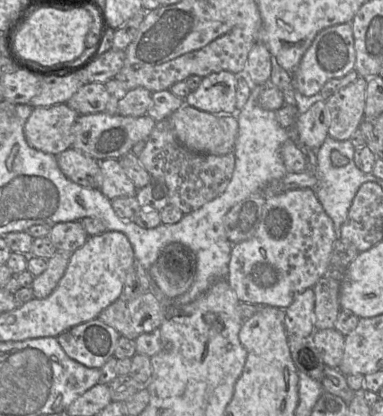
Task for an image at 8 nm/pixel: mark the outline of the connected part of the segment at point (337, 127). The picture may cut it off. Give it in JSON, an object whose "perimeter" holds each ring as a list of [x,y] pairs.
{"perimeter":[[[359,77],[326,101],[330,121],[328,136],[346,141],[359,128],[364,119],[367,80]]]}

